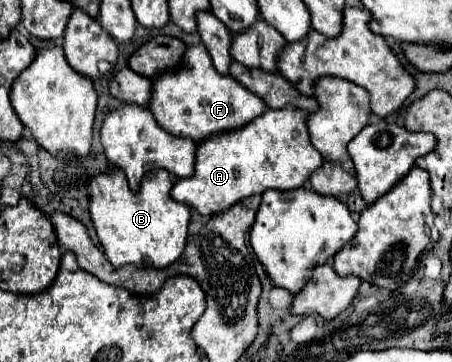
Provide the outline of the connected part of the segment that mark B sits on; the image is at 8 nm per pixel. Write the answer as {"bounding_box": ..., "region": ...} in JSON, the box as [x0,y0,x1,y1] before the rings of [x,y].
{"bounding_box":[90,168,190,268],"region":[[[154,168],[142,178],[140,192],[128,188],[126,176],[120,170],[112,174],[100,174],[90,182],[90,216],[98,234],[98,240],[114,268],[134,264],[136,268],[166,268],[176,262],[186,246],[190,208],[176,202],[170,196],[172,178],[170,172]]]}

